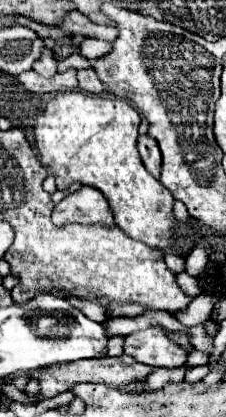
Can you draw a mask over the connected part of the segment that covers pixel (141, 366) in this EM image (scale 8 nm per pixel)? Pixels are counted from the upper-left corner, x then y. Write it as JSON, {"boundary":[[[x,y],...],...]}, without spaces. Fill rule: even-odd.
{"boundary":[[[123,353],[121,357],[81,359],[81,361],[73,361],[73,363],[53,365],[45,371],[29,371],[29,377],[39,379],[39,383],[41,383],[39,395],[49,399],[49,397],[55,397],[63,391],[69,391],[73,383],[101,383],[101,385],[109,385],[109,387],[119,387],[119,385],[129,385],[133,381],[143,381],[151,371],[153,371],[153,367],[149,367],[145,363],[139,363],[139,361],[133,361],[133,357]]]}

